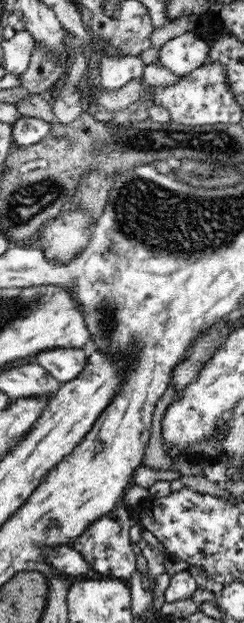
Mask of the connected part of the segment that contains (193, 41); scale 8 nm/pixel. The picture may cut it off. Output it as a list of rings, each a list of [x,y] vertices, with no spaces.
[[[201,31],[187,32],[162,45],[157,63],[173,75],[183,77],[206,63],[209,50],[210,45],[204,40]]]

